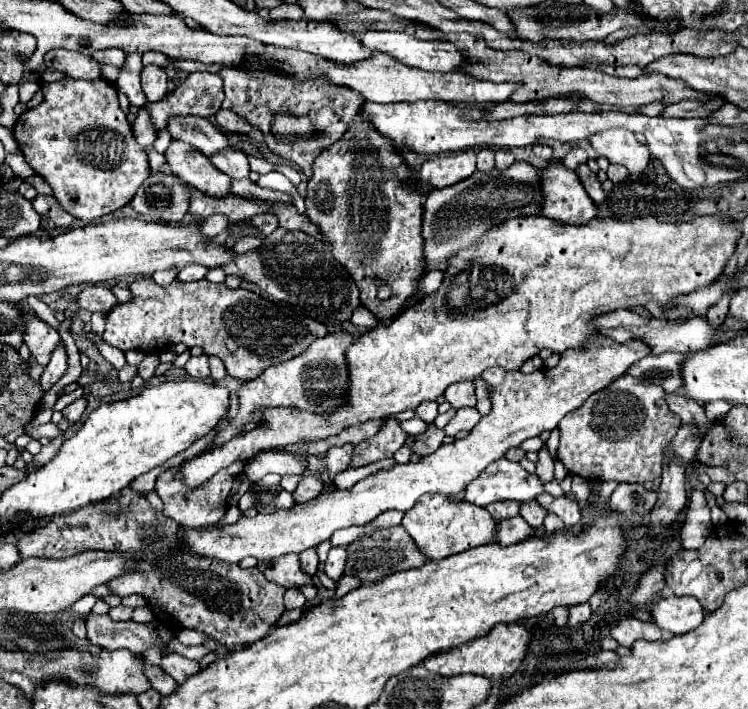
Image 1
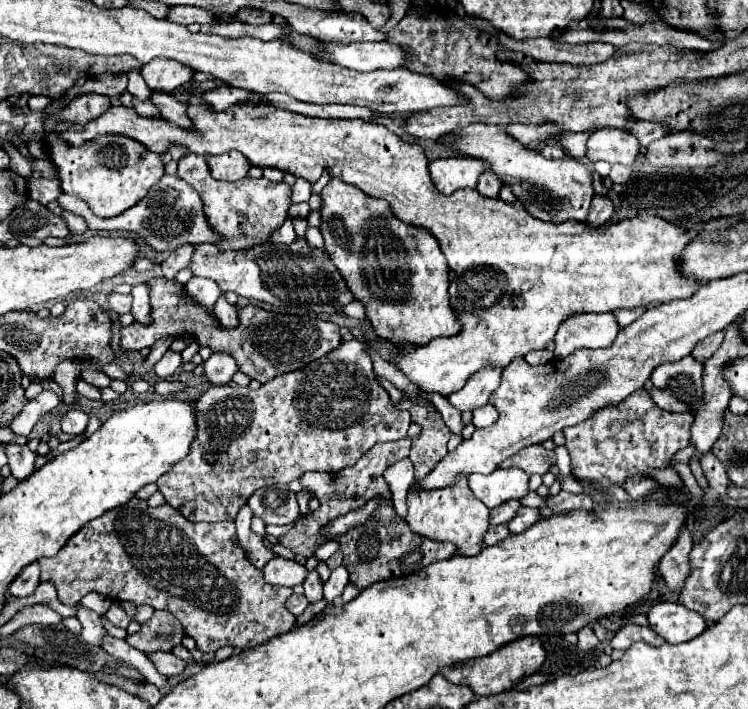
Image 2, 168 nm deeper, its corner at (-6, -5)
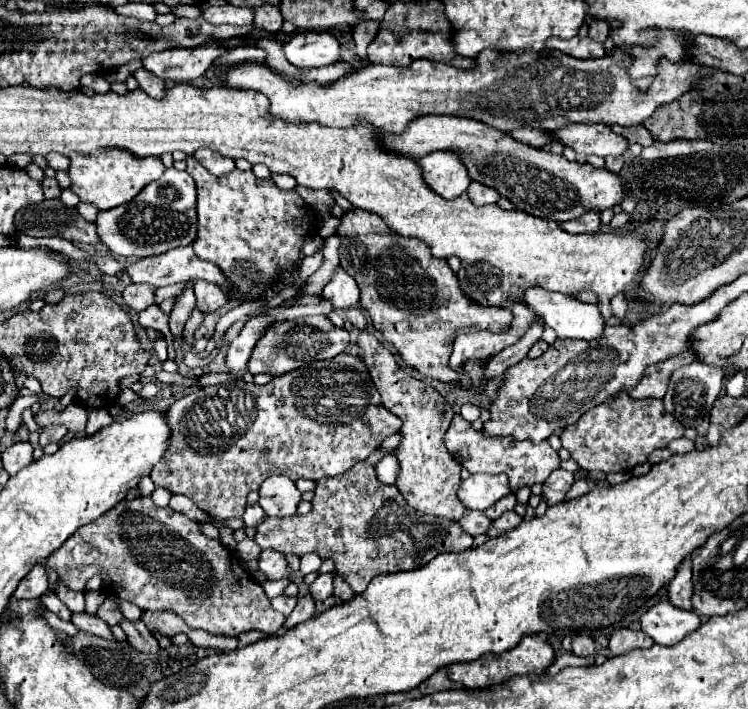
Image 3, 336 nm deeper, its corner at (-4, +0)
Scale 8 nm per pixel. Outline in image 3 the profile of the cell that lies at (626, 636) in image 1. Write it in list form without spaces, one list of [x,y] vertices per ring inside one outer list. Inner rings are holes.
[[[619,628],[613,632],[611,640],[609,640],[609,648],[613,652],[613,656],[625,654],[633,648],[649,648],[653,646],[653,638],[649,638],[645,632],[641,630],[631,630],[631,628]]]

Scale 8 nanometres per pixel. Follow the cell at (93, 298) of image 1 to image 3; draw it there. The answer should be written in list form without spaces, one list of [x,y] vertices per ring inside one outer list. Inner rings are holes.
[[[129,284],[123,290],[125,306],[131,308],[133,312],[145,310],[147,306],[153,304],[153,290],[155,290],[155,286],[149,286],[149,284]]]

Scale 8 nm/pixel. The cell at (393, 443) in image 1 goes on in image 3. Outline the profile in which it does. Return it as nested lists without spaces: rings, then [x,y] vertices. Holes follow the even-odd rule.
[[[381,446],[379,450],[373,450],[373,454],[353,466],[353,470],[347,470],[345,474],[339,474],[337,478],[321,478],[315,482],[315,498],[313,498],[313,508],[309,514],[299,516],[295,514],[293,518],[265,518],[257,526],[257,544],[261,548],[271,548],[283,554],[309,554],[315,552],[321,558],[333,558],[335,560],[335,570],[343,580],[355,590],[355,594],[361,594],[369,580],[377,574],[389,574],[389,572],[401,572],[401,570],[415,570],[425,566],[433,556],[441,552],[463,552],[473,546],[473,538],[463,532],[463,528],[455,522],[447,522],[445,518],[437,516],[427,516],[421,514],[413,508],[407,506],[403,496],[399,494],[397,486],[387,486],[377,480],[375,476],[375,464],[387,456]]]

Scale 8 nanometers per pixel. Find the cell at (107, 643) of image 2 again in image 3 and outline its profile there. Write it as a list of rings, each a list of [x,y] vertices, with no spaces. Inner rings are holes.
[[[87,612],[85,614],[73,614],[71,622],[83,630],[83,632],[89,632],[89,634],[95,634],[99,638],[105,638],[105,640],[115,640],[115,636],[111,634],[111,628],[107,622],[103,622],[101,618],[97,616],[89,616]]]

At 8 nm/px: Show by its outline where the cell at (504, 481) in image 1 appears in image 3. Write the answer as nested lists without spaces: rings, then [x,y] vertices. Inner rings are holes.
[[[471,474],[459,486],[459,500],[471,510],[487,510],[487,506],[493,506],[509,492],[509,478],[505,474]]]

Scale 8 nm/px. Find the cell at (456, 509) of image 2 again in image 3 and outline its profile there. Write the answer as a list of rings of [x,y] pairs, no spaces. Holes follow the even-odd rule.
[[[359,338],[357,344],[361,348],[359,358],[369,368],[371,380],[381,394],[383,406],[403,420],[403,440],[397,448],[401,472],[395,486],[411,508],[447,518],[451,522],[459,522],[459,518],[467,510],[457,498],[457,486],[461,484],[461,464],[457,464],[457,460],[449,454],[449,450],[445,450],[443,444],[443,436],[455,414],[453,408],[431,384],[417,380],[409,372],[405,372],[397,364],[395,356],[377,338]]]

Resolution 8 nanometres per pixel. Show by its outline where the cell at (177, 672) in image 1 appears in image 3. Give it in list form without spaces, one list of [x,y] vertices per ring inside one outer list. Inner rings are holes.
[[[121,620],[119,624],[125,634],[127,634],[127,642],[137,650],[137,652],[147,652],[147,654],[157,654],[161,648],[157,644],[157,638],[147,632],[145,624],[141,620],[137,622],[131,622],[131,620]]]

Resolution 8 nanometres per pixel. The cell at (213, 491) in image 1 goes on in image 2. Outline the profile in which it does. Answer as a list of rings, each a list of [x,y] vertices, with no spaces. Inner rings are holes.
[[[357,339],[343,341],[331,355],[325,355],[299,371],[277,375],[259,389],[239,385],[215,385],[207,389],[193,403],[197,437],[191,443],[189,455],[157,481],[167,503],[189,521],[233,521],[237,511],[261,487],[291,483],[309,471],[341,471],[355,465],[375,443],[403,439],[411,425],[411,415],[409,411],[391,405],[389,395],[377,383],[371,359],[363,349],[365,343],[359,343]]]

